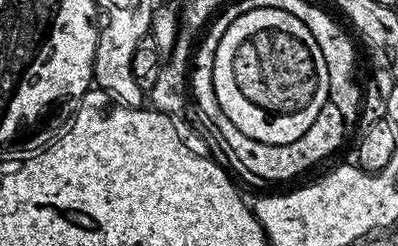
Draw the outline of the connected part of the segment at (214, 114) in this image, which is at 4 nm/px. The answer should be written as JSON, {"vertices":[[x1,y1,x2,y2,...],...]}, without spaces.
{"vertices":[[208,36,204,41,199,41,198,47,194,52,194,63,190,68,190,96,200,107,200,112,212,123,217,134,224,139,224,144,228,147,228,156,240,168,245,168,252,176,257,176,260,180,292,180,295,176,303,174,307,168,312,168,315,164,320,164,324,156,316,152,316,148,324,148,328,156,332,156,344,144,344,120,352,124,362,114,362,104,324,104,322,110,318,110,318,118,310,122,306,134,302,134,300,140,293,144,267,144,258,142,250,138,247,134,242,134,238,126,230,122,222,110,222,106,215,94,215,86,212,78,212,67,214,66,214,54,216,53,217,37]]}

